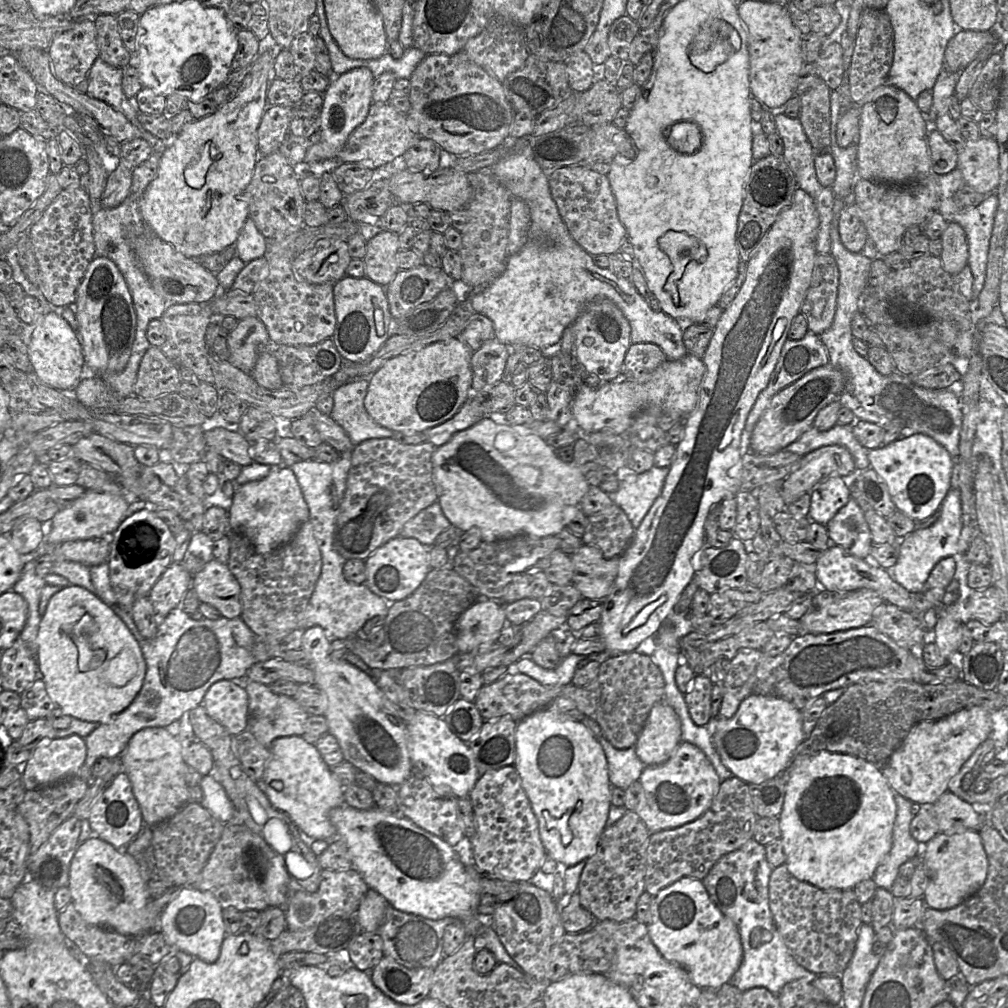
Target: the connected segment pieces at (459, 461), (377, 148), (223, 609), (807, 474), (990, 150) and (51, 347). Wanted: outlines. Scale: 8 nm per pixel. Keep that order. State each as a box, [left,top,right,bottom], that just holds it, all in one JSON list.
[[432,416,590,542],[336,103,420,170],[191,559,242,619],[781,445,855,505],[957,137,1000,195],[21,312,84,391]]

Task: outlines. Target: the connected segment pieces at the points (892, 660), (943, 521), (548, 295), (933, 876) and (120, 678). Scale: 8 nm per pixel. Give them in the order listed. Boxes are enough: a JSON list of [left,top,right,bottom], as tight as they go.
[[716,625,914,719],[887,489,962,593],[469,138,688,360],[921,831,988,910],[37,584,146,723]]

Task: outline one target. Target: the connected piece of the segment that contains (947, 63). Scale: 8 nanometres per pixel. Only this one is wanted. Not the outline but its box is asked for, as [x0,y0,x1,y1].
[943,28,996,72]

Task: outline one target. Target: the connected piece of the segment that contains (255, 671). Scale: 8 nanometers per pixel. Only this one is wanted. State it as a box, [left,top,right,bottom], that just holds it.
[243,658,314,685]

